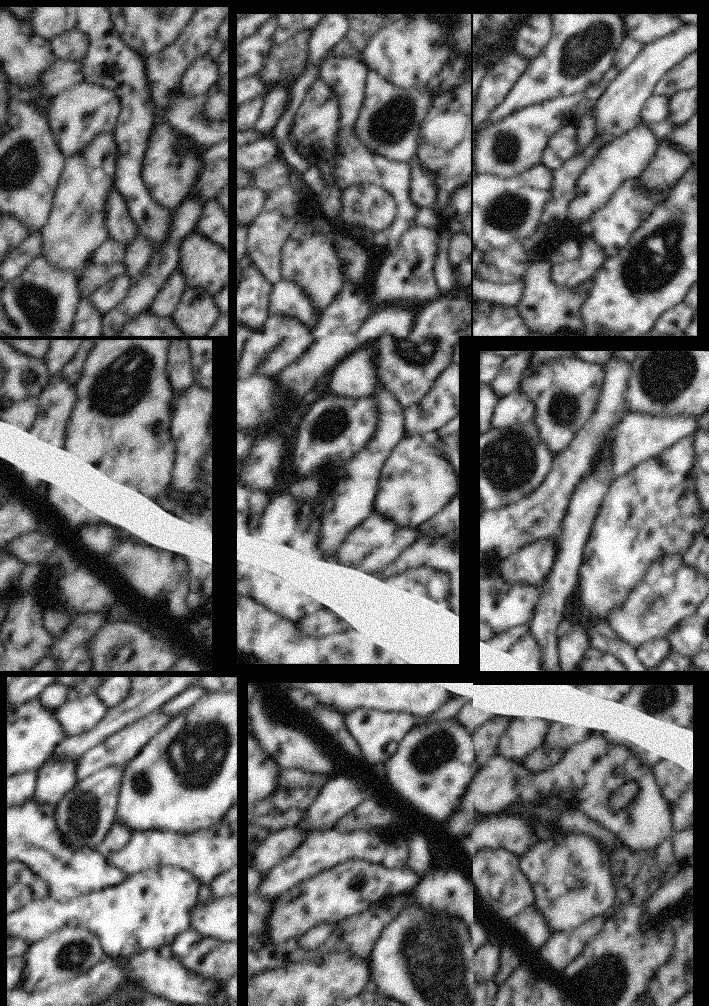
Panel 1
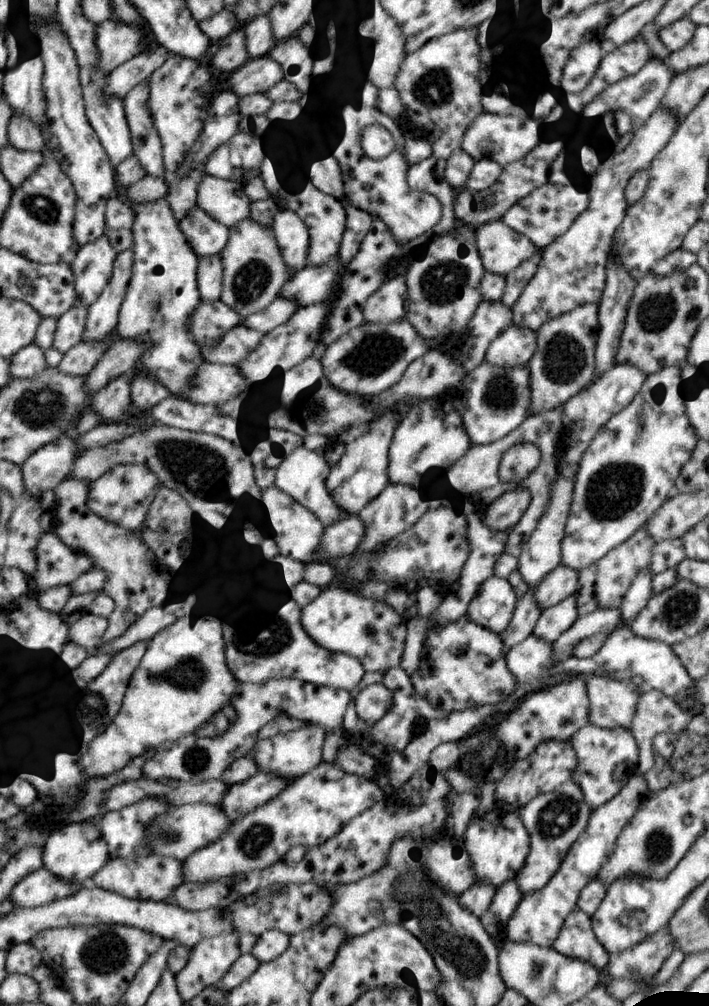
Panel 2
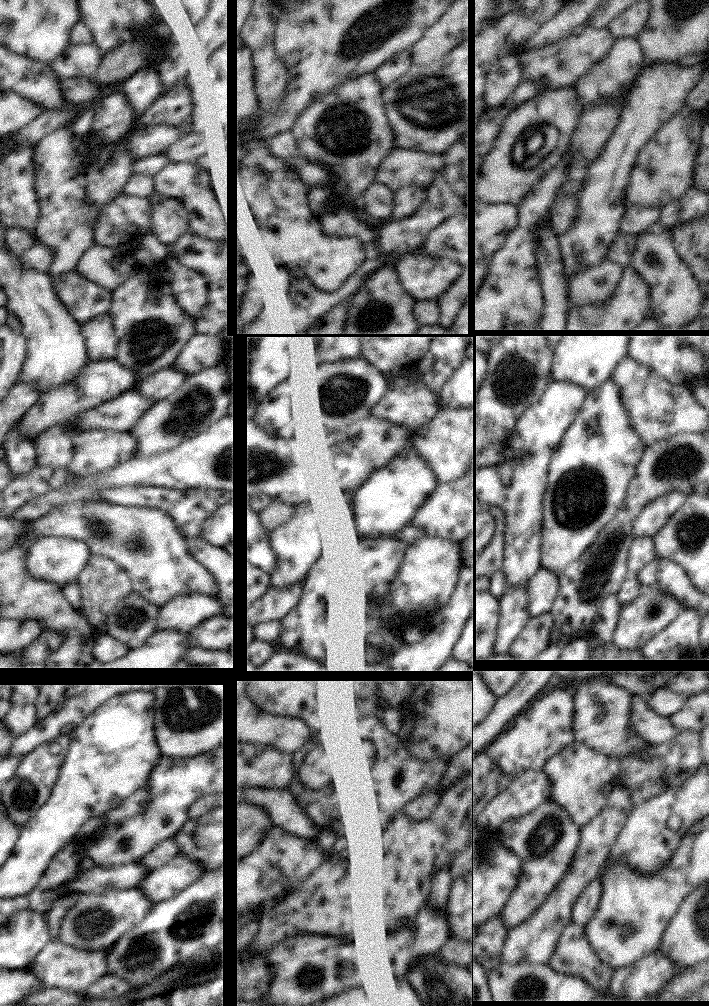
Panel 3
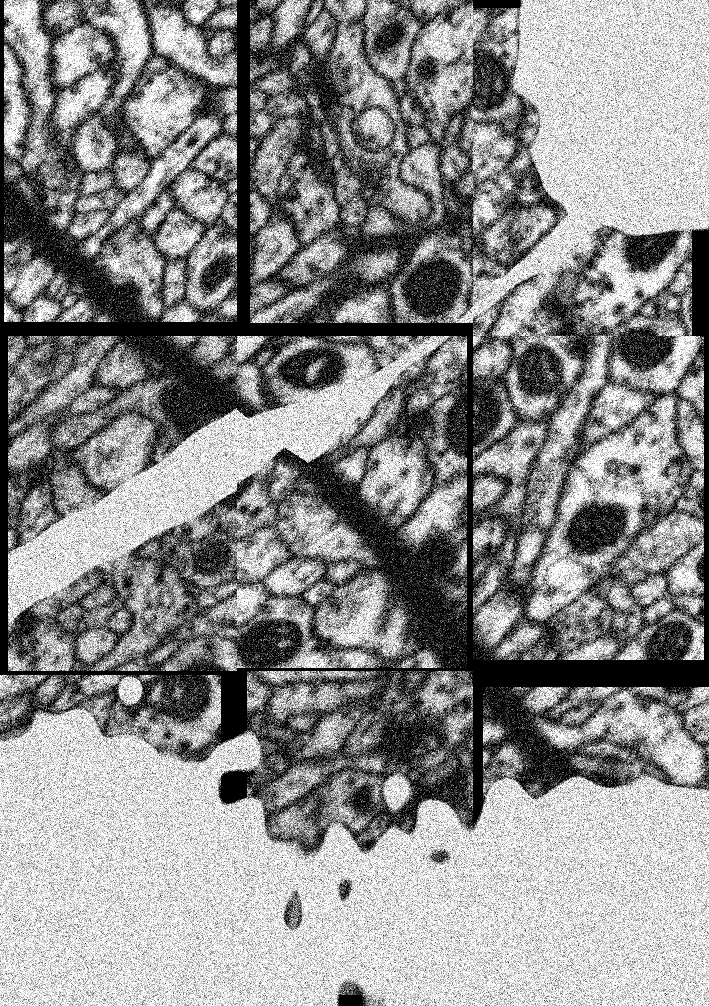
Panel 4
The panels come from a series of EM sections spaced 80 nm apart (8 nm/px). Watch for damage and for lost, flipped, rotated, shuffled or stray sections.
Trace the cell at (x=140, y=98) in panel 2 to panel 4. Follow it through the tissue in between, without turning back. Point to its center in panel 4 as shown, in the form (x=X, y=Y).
(x=131, y=168)

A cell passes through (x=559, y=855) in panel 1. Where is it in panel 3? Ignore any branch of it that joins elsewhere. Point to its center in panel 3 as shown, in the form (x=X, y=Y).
(x=581, y=780)

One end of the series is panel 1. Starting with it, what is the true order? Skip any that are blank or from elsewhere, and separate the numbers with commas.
1, 4, 2, 3

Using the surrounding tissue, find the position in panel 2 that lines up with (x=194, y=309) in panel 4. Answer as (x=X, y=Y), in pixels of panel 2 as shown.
(x=235, y=316)

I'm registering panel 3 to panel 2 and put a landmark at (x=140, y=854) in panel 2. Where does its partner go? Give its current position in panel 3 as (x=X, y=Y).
(x=74, y=944)

